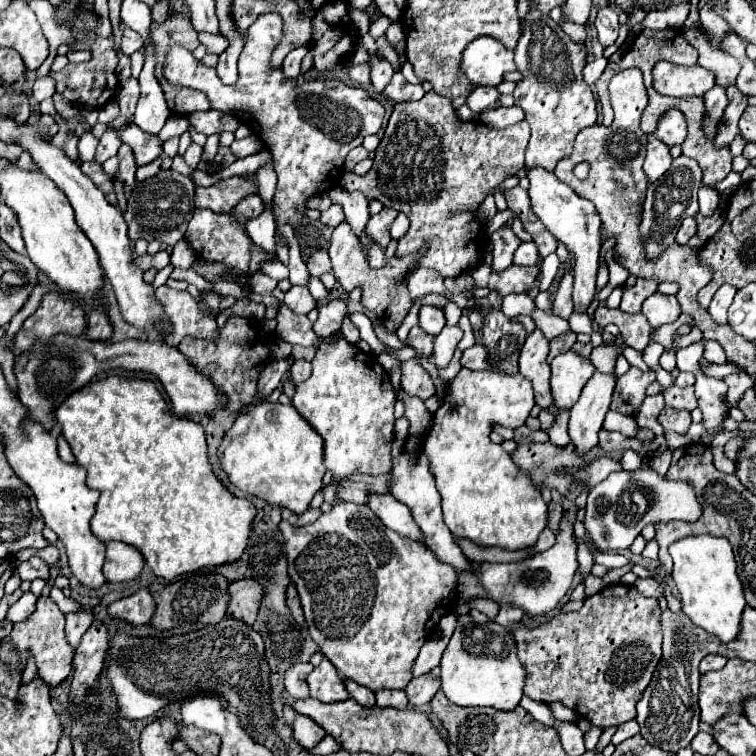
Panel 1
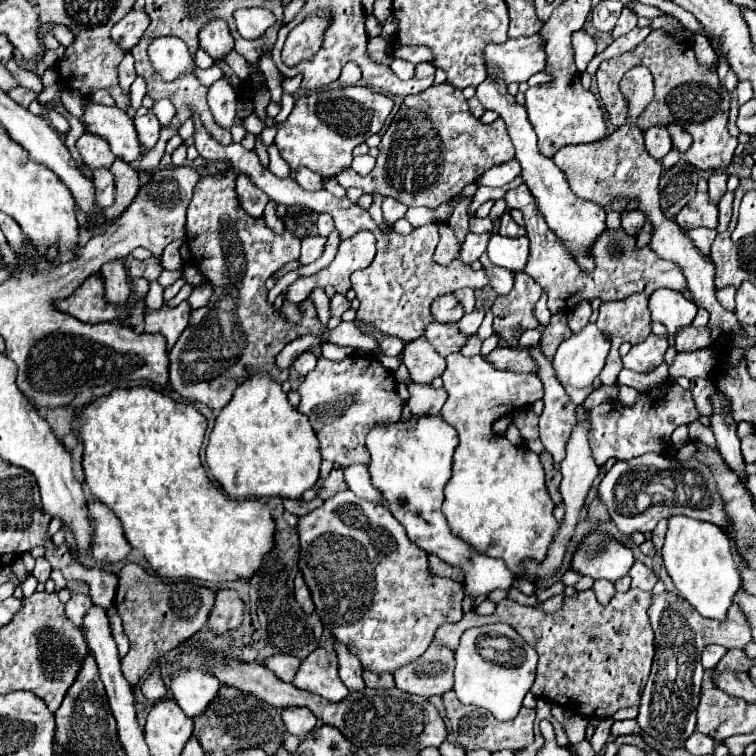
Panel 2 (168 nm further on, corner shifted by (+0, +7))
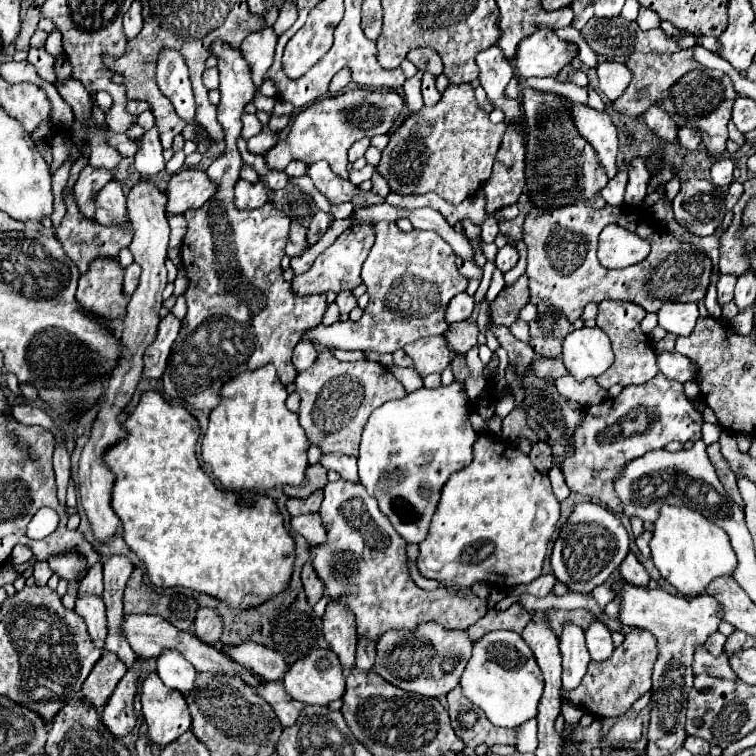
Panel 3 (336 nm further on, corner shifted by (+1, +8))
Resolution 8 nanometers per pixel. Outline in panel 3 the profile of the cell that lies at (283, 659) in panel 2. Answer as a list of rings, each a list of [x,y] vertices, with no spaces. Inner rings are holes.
[[[246,641],[246,643],[240,643],[238,647],[222,647],[222,651],[226,655],[230,655],[232,659],[236,659],[236,663],[248,667],[250,671],[254,671],[256,675],[264,677],[266,681],[282,681],[282,677],[286,675],[288,671],[288,663],[286,659],[264,647],[264,645],[258,645],[258,643],[252,643],[252,641]]]

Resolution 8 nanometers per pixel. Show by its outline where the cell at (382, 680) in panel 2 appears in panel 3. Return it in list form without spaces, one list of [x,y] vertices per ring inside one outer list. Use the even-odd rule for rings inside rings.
[[[358,641],[356,647],[356,669],[360,671],[372,671],[376,661],[376,649],[368,641]]]

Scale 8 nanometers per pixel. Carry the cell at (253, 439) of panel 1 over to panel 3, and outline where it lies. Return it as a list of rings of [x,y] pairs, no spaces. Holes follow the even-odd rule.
[[[272,365],[244,371],[222,387],[222,401],[210,413],[210,425],[202,439],[202,459],[226,489],[260,491],[302,485],[310,465],[310,441],[298,423],[298,413],[286,409],[286,395]]]

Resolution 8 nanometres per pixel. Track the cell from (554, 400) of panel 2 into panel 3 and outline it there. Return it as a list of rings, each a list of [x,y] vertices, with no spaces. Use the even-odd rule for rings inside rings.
[[[660,373],[642,385],[624,387],[624,391],[616,399],[606,399],[606,403],[588,407],[582,423],[576,427],[574,435],[568,441],[572,447],[572,453],[566,455],[558,467],[562,469],[566,483],[574,493],[592,497],[592,499],[604,503],[610,511],[620,513],[622,507],[612,489],[612,479],[624,467],[624,463],[628,463],[630,459],[642,457],[644,453],[648,453],[652,449],[664,449],[666,443],[670,443],[670,441],[680,441],[680,443],[684,443],[688,439],[698,441],[702,437],[700,427],[702,427],[702,415],[696,411],[692,401],[684,395],[684,385],[678,381],[670,381]]]

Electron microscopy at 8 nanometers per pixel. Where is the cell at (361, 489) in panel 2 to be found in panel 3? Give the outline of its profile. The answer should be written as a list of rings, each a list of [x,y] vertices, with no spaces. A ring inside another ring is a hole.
[[[330,453],[330,455],[322,455],[320,463],[322,463],[326,469],[334,469],[334,471],[338,471],[340,477],[342,477],[344,481],[360,483],[360,477],[358,477],[358,471],[356,471],[356,457]]]

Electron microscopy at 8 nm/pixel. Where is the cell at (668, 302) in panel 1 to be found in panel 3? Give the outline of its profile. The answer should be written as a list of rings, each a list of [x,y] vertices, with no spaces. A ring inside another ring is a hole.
[[[666,301],[658,311],[658,325],[674,335],[688,335],[698,319],[696,303],[672,303]]]

